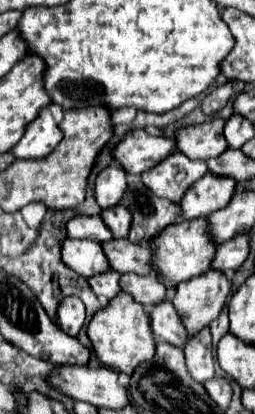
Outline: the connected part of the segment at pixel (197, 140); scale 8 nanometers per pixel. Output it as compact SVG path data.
M214 117L200 125L188 125L176 131L176 147L188 159L210 159L222 155L228 145L222 135L224 119Z

